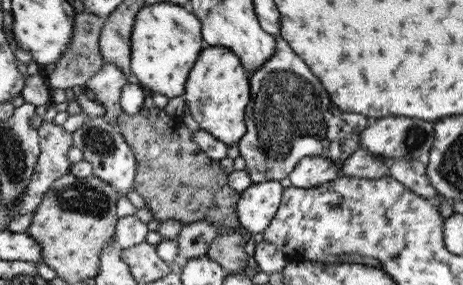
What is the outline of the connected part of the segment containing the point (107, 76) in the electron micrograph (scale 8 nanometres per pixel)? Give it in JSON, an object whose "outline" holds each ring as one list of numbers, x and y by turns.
{"outline":[[105,63,85,85,86,91,95,101,103,105,105,118,113,125,116,125,117,116,122,112,120,99,123,86,127,83,122,69]]}

